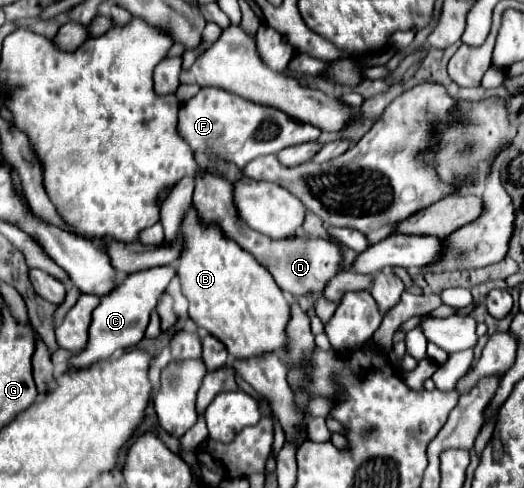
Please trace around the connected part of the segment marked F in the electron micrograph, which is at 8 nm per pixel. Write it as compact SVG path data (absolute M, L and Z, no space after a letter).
M204 87L196 93L196 97L184 103L180 107L178 123L180 135L192 145L196 161L200 161L202 169L208 169L210 153L216 153L218 157L224 157L244 169L244 165L260 155L272 155L286 147L310 143L320 137L320 129L308 123L300 123L278 109L256 105L218 87Z

